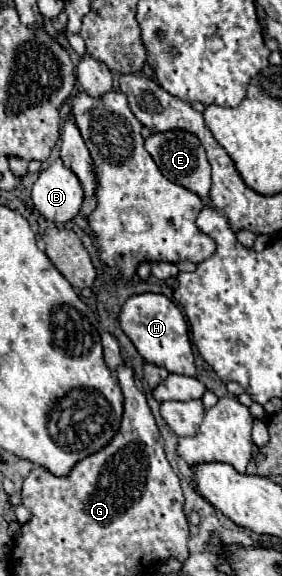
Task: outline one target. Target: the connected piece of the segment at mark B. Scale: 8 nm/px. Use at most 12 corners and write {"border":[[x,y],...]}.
{"border":[[57,159],[31,199],[45,221],[79,215],[83,189]]}

